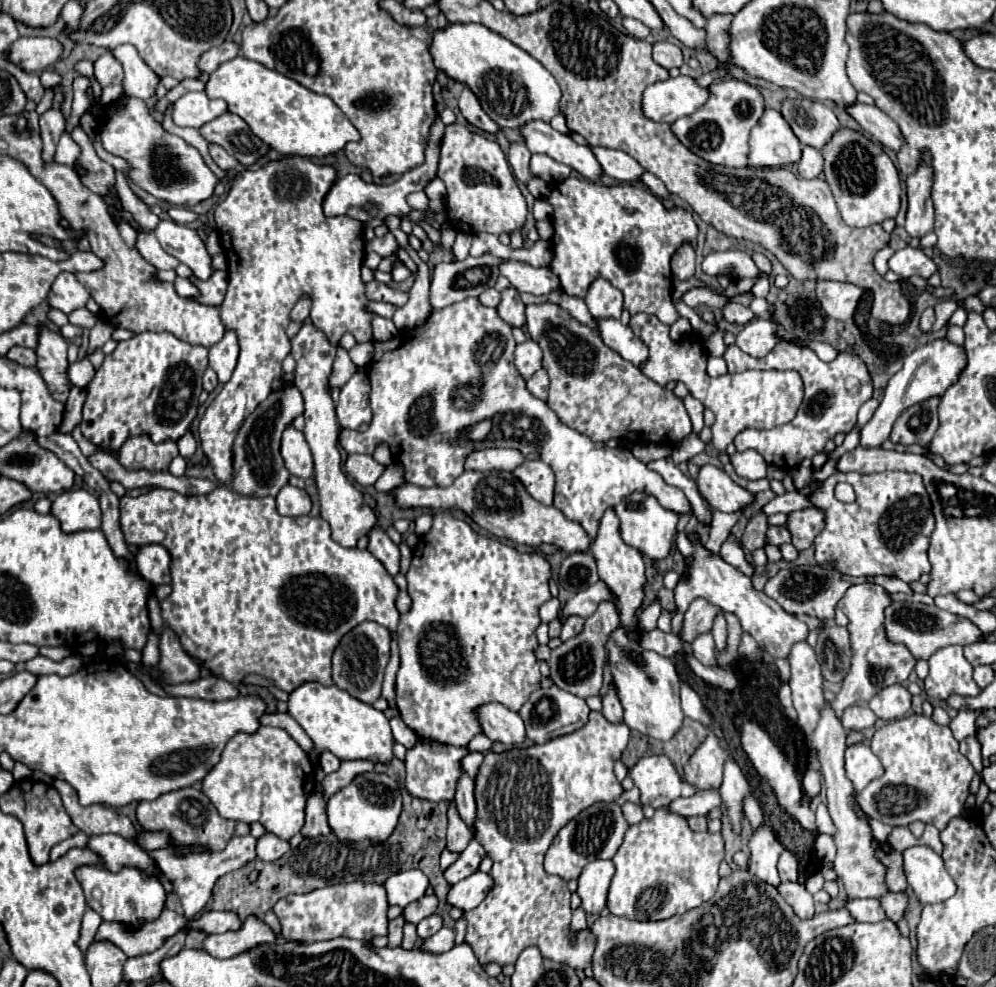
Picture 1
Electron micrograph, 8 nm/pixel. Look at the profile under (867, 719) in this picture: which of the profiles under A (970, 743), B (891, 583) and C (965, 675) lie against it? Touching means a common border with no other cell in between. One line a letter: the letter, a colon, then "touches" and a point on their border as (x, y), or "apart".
A: apart
B: apart
C: apart

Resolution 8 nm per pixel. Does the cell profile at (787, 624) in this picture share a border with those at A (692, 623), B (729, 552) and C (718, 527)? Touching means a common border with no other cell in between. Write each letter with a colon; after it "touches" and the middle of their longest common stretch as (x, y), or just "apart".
A: touches (705, 599)
B: touches (733, 565)
C: touches (710, 549)

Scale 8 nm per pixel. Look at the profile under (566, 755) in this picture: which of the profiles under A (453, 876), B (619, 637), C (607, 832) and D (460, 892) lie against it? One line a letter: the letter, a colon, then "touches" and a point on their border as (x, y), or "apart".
A: touches (480, 844)
B: touches (627, 726)
C: touches (557, 833)
D: touches (485, 896)

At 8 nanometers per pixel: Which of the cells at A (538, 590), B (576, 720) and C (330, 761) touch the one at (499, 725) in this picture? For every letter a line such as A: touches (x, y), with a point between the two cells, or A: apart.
A: touches (486, 703)
B: touches (523, 724)
C: apart

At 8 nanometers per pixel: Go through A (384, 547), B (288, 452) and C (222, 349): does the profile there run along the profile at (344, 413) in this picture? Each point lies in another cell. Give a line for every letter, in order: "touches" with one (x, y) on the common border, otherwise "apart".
A: apart
B: apart
C: apart

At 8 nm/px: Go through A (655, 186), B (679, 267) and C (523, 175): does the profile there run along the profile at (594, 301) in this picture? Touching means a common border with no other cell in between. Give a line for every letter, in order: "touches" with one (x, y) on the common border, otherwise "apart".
A: apart
B: apart
C: apart

